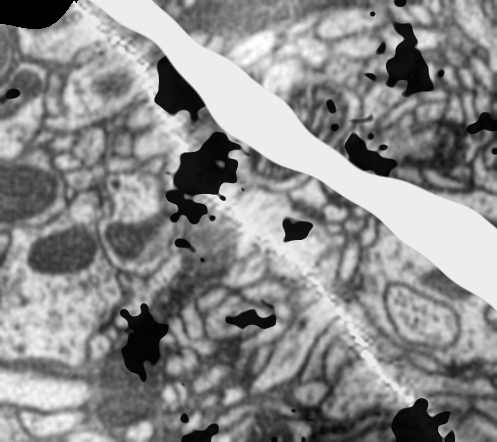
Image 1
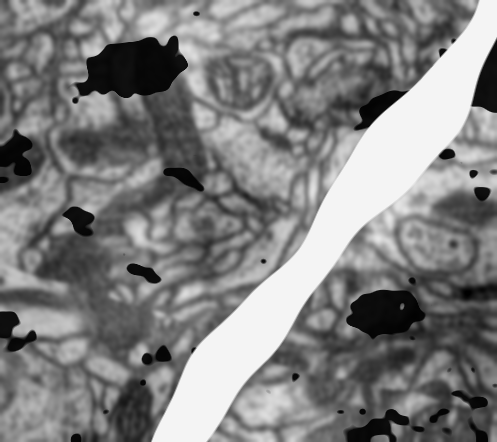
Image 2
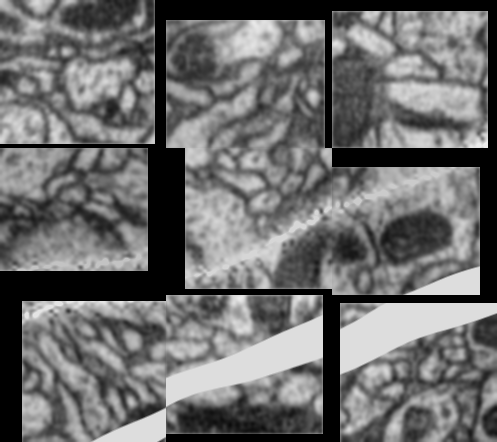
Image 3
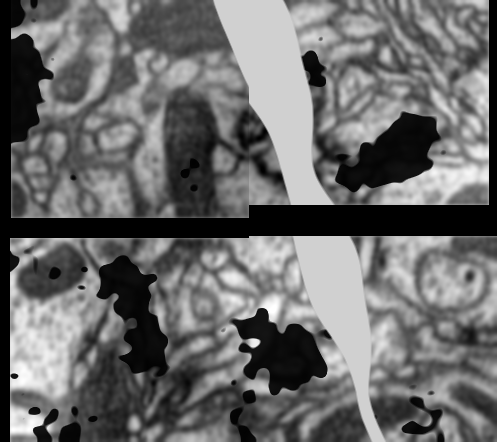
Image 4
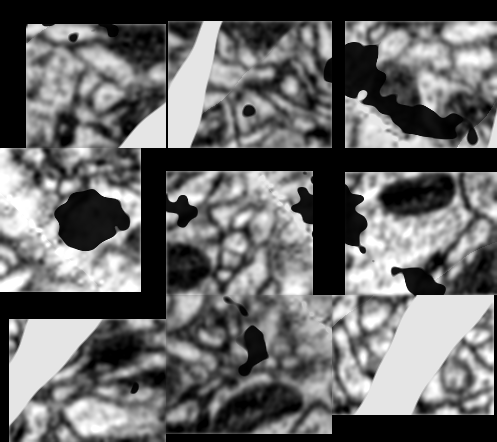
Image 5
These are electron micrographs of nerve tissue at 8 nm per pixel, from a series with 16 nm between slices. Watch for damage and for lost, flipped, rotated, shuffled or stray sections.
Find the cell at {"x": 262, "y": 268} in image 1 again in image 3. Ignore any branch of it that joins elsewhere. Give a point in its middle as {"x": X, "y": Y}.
{"x": 266, "y": 200}

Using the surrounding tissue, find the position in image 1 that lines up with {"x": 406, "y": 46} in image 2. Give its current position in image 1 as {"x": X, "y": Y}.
{"x": 480, "y": 96}

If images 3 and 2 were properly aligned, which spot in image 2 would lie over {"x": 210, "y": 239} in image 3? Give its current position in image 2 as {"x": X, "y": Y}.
{"x": 256, "y": 148}

